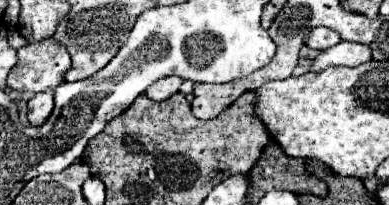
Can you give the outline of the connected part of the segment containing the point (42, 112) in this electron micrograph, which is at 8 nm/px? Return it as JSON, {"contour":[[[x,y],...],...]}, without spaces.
{"contour":[[[50,90],[36,94],[30,102],[28,102],[28,120],[32,126],[40,126],[44,124],[44,120],[48,120],[50,112],[54,108],[54,94]]]}

